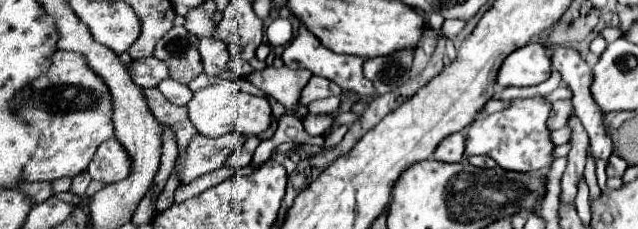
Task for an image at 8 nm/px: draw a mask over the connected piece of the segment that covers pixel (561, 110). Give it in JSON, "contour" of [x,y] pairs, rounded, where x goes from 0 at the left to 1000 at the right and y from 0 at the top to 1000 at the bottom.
{"contour":[[[892,432],[889,441],[870,441],[864,467],[864,502],[861,502],[857,546],[864,563],[876,563],[876,555],[889,546],[889,520],[895,520],[895,502],[898,502],[898,450]]]}

